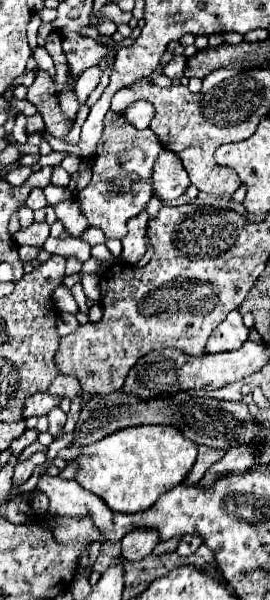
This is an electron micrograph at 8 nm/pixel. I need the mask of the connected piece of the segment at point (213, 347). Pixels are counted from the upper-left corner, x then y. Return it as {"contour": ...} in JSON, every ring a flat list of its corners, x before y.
{"contour":[[235,309,227,319,211,333,205,353,223,353,223,351,235,351,239,349,249,337,249,329,243,325,241,313]]}

